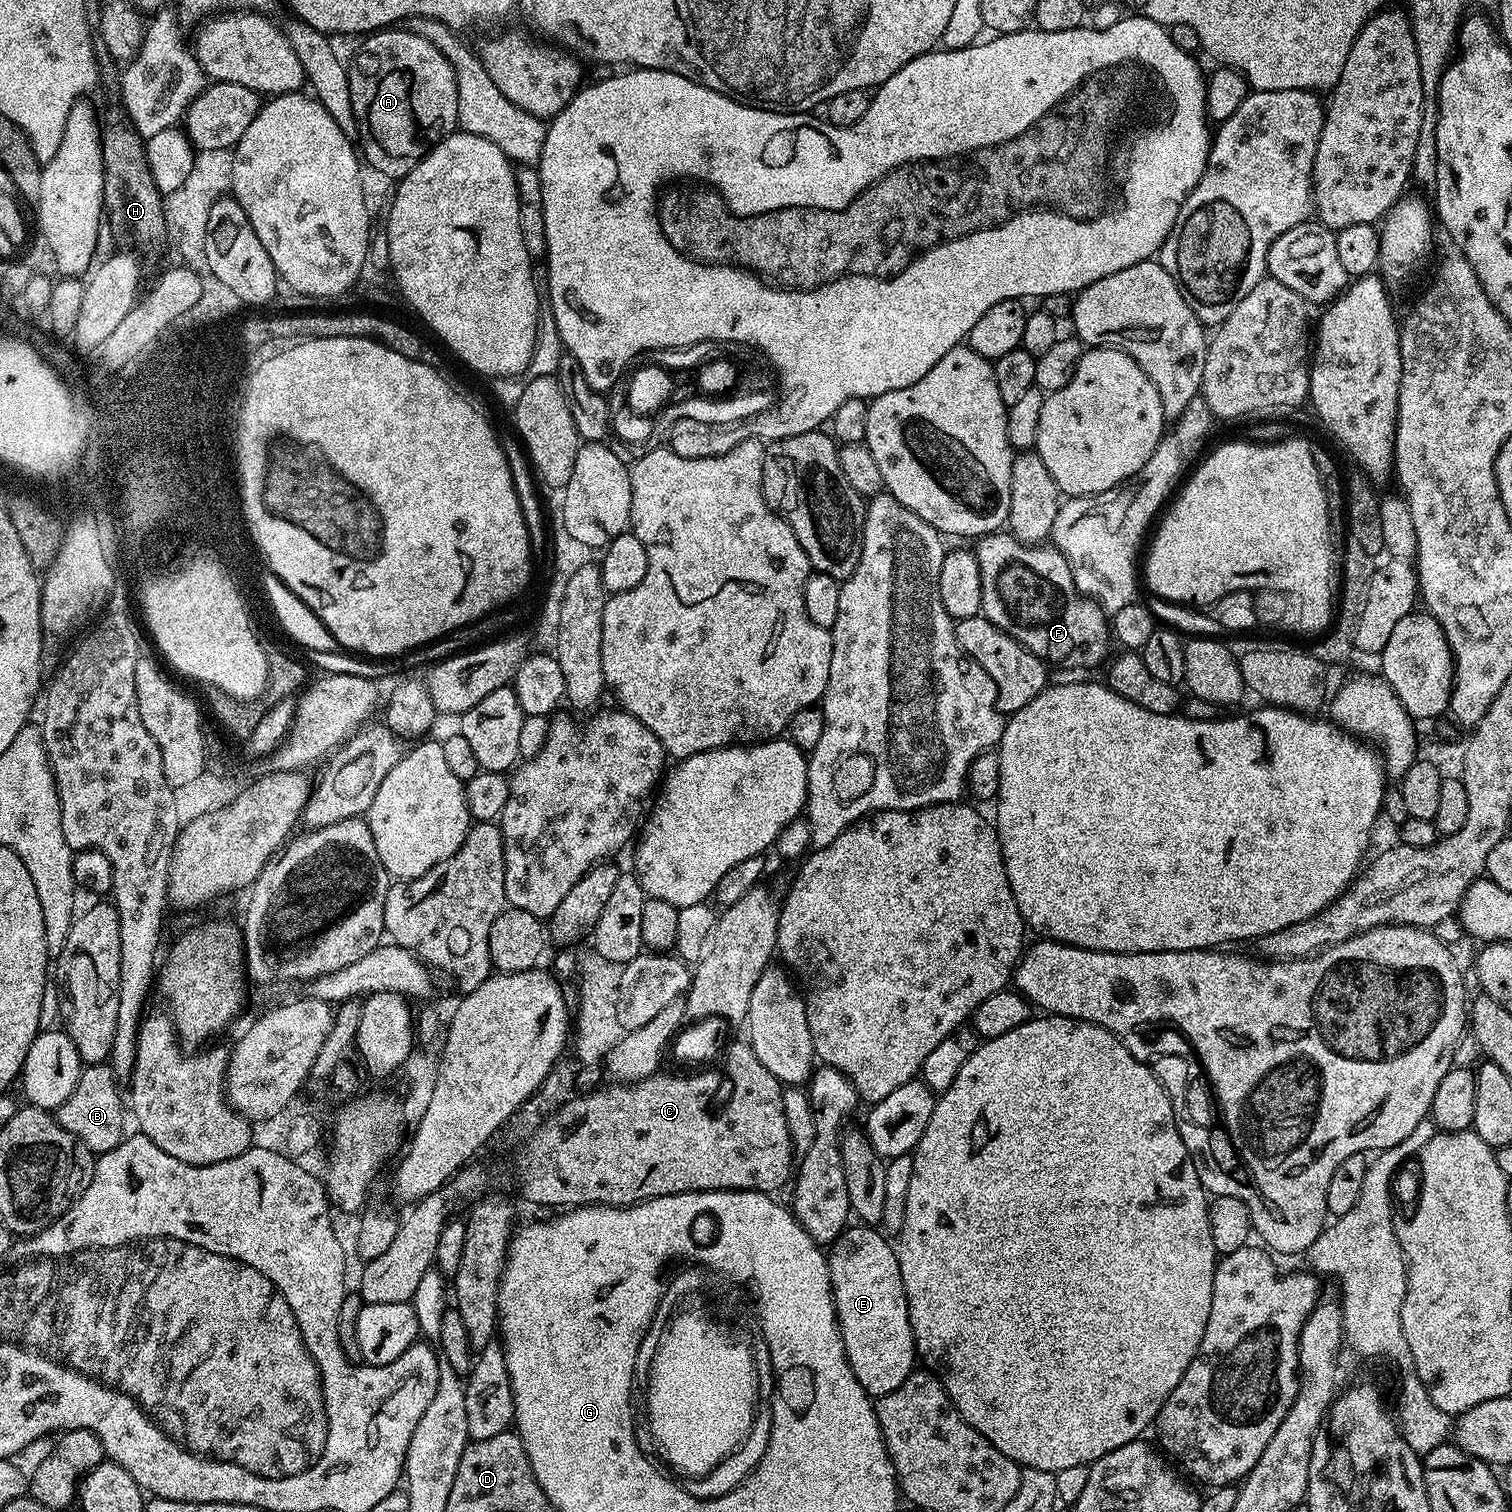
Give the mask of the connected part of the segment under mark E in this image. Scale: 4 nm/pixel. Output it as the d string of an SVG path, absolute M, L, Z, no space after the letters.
M872 1226L857 1227L845 1228L831 1245L827 1253L828 1269L830 1270L836 1317L840 1323L840 1333L846 1350L846 1358L850 1362L850 1370L854 1370L854 1378L862 1382L869 1396L879 1398L898 1390L898 1386L906 1382L908 1375L917 1367L918 1357L896 1249L883 1231Z

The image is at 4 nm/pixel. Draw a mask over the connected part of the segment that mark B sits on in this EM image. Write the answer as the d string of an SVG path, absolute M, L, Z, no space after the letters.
M105 1062L87 1065L80 1073L74 1094L70 1094L70 1098L66 1098L66 1102L54 1110L58 1126L77 1136L93 1154L114 1150L114 1146L118 1146L126 1135L126 1100L120 1097L119 1087L121 1085L112 1072L111 1064Z

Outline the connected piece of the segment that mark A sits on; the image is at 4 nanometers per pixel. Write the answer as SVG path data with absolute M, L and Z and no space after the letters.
M389 26L369 32L347 65L350 102L363 159L376 172L399 181L439 140L458 128L458 86L451 62L418 34Z

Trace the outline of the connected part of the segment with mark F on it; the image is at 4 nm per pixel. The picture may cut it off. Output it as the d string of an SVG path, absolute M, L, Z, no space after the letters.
M1004 530L993 532L991 536L981 536L975 544L974 551L982 580L980 611L990 623L998 626L998 630L1017 640L1026 650L1030 650L1030 654L1052 666L1065 664L1068 668L1096 668L1109 659L1109 617L1095 600L1076 591L1070 566L1056 547L1021 544Z

